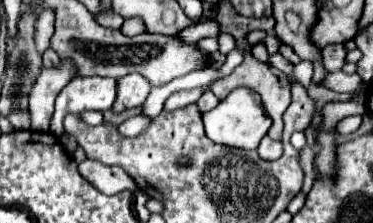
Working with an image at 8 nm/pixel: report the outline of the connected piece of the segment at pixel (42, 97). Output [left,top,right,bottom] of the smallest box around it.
[29,60,77,132]

